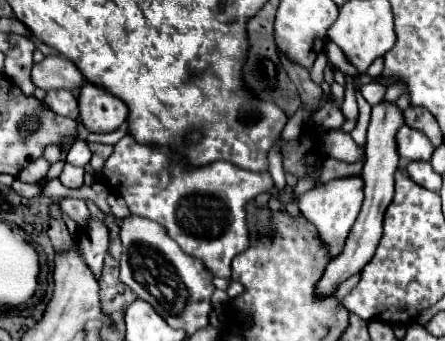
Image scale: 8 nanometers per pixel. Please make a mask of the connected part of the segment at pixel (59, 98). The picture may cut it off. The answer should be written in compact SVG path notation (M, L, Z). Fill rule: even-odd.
M48 91L44 103L58 115L64 115L64 117L70 117L70 119L76 119L78 117L78 103L76 103L76 97L70 93L70 91Z

